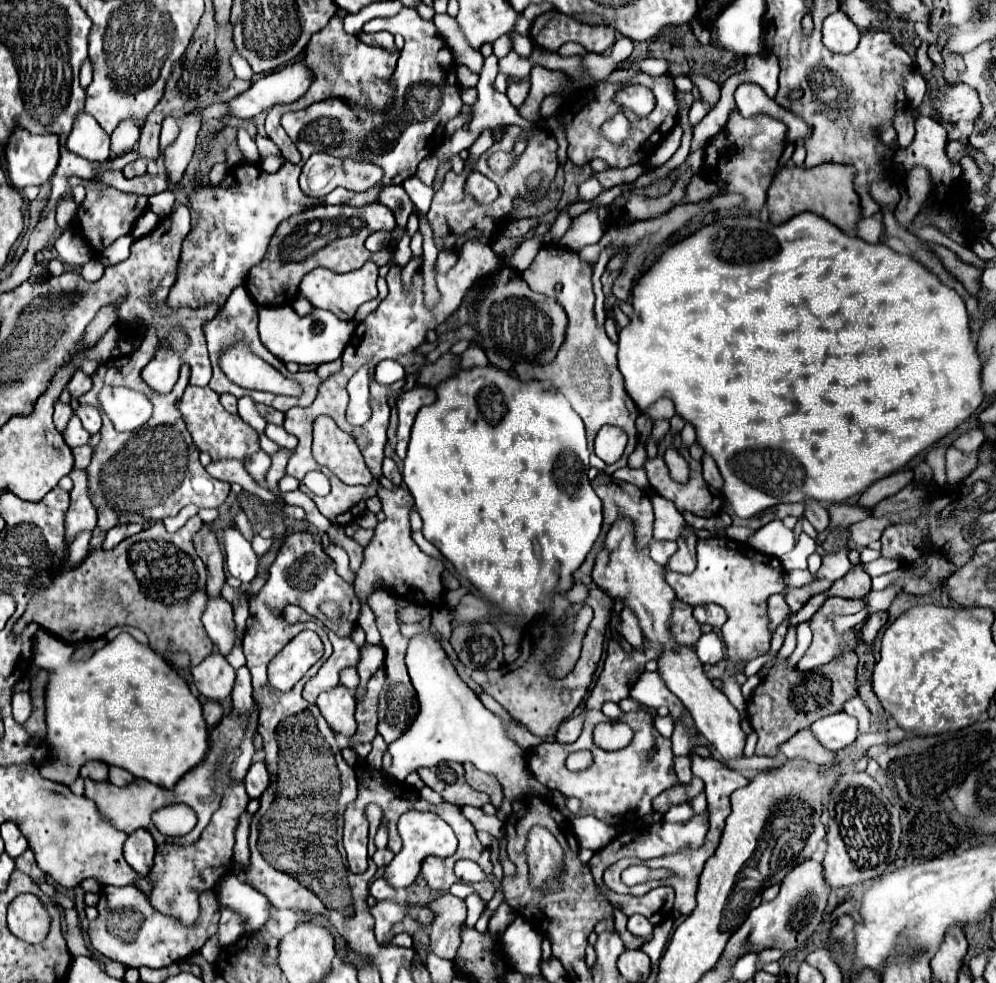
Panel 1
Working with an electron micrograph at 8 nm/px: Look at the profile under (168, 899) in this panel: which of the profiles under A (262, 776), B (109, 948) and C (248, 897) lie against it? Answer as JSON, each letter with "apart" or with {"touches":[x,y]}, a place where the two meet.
{"A":{"touches":[245,790]},"B":{"touches":[177,917]},"C":{"touches":[221,877]}}

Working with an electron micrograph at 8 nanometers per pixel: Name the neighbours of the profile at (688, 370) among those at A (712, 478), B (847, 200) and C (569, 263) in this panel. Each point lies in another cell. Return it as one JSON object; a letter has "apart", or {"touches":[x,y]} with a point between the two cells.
{"A":{"touches":[717,468]},"B":{"touches":[819,216]},"C":{"touches":[629,395]}}

